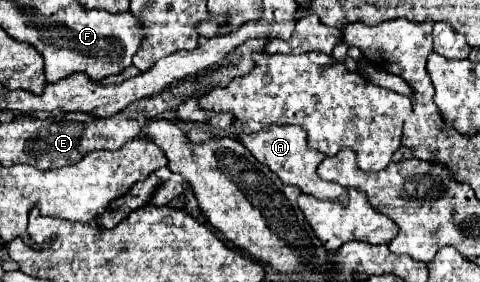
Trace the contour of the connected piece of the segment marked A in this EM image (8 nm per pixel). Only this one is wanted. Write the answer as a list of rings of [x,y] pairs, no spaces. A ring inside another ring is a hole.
[[[269,126],[263,128],[261,132],[251,132],[251,134],[239,134],[239,140],[245,144],[245,148],[265,166],[269,166],[283,184],[291,184],[301,188],[303,194],[317,196],[321,200],[331,200],[331,198],[343,198],[345,188],[335,184],[335,182],[325,182],[317,176],[317,166],[325,158],[323,152],[311,150],[305,140],[305,130],[301,126]]]

